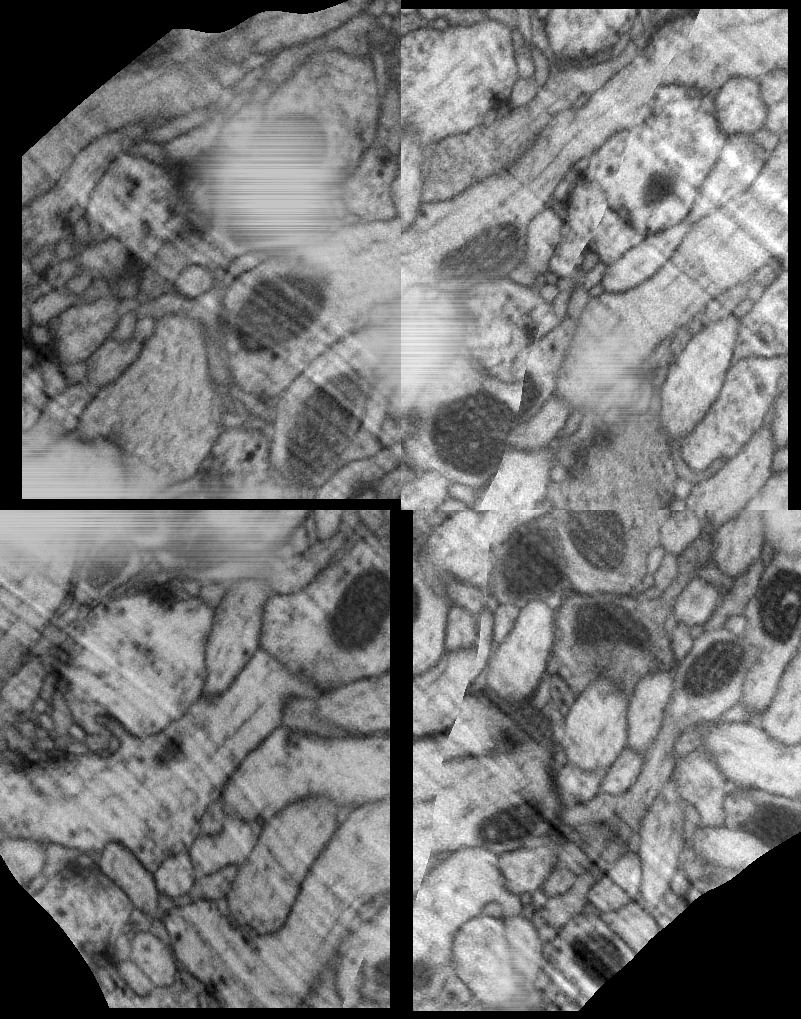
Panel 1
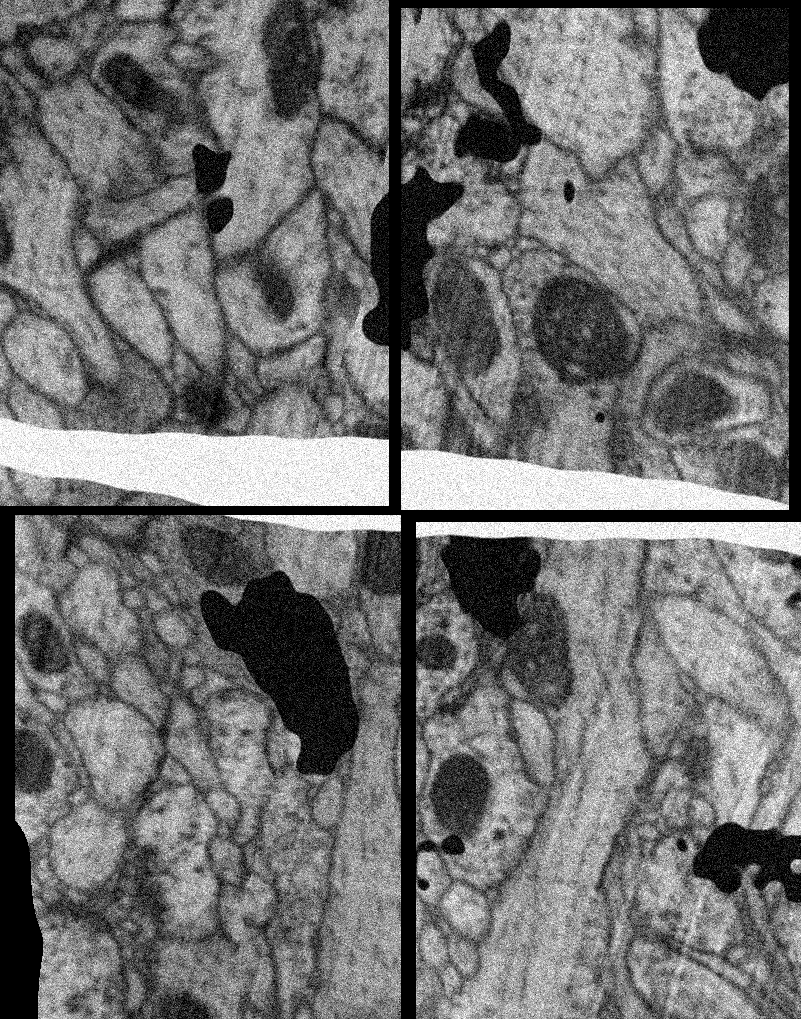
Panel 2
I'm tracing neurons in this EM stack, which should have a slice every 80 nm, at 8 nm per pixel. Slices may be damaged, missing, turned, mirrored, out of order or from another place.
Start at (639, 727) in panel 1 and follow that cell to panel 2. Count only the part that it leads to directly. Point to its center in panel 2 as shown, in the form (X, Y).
(41, 420)

